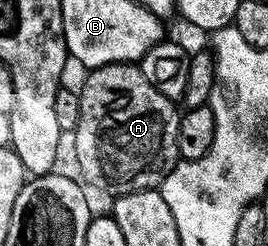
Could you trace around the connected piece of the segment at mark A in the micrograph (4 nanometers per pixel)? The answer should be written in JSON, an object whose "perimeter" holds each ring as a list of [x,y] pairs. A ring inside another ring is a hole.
{"perimeter":[[[131,63],[95,67],[86,75],[89,76],[81,87],[81,108],[77,111],[77,132],[73,135],[80,178],[90,188],[106,191],[109,197],[160,188],[179,162],[178,104],[163,97],[143,77],[140,66]]]}

